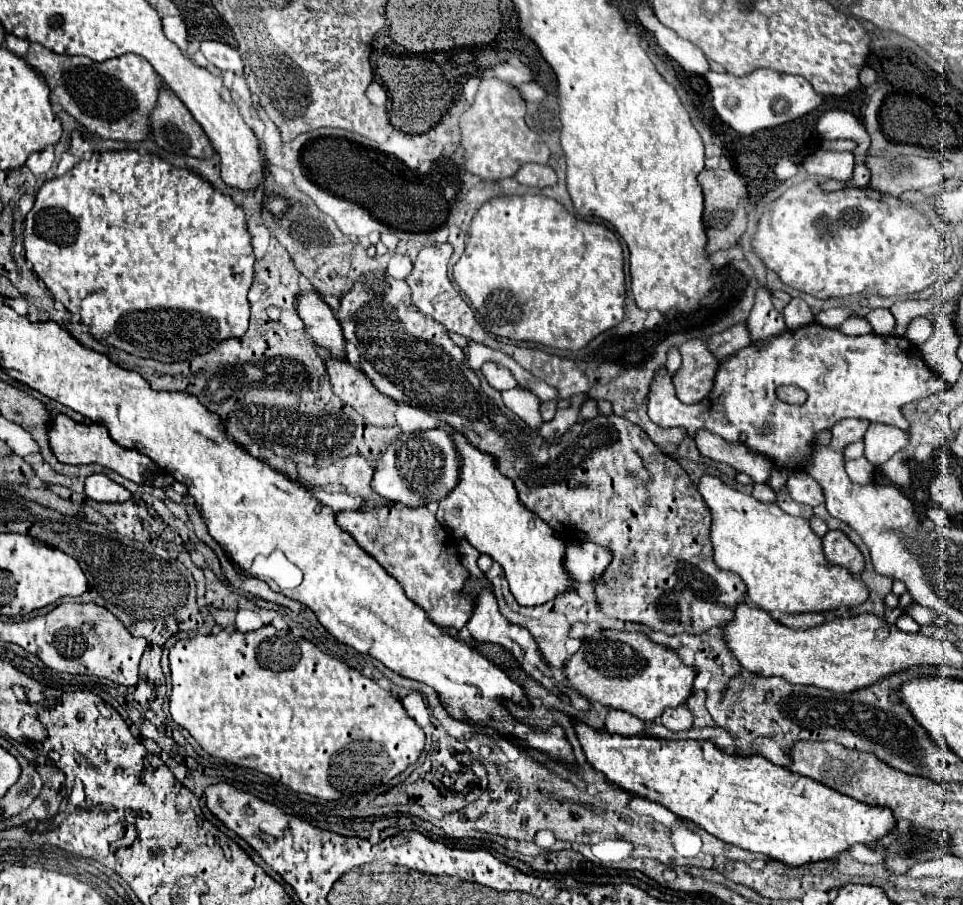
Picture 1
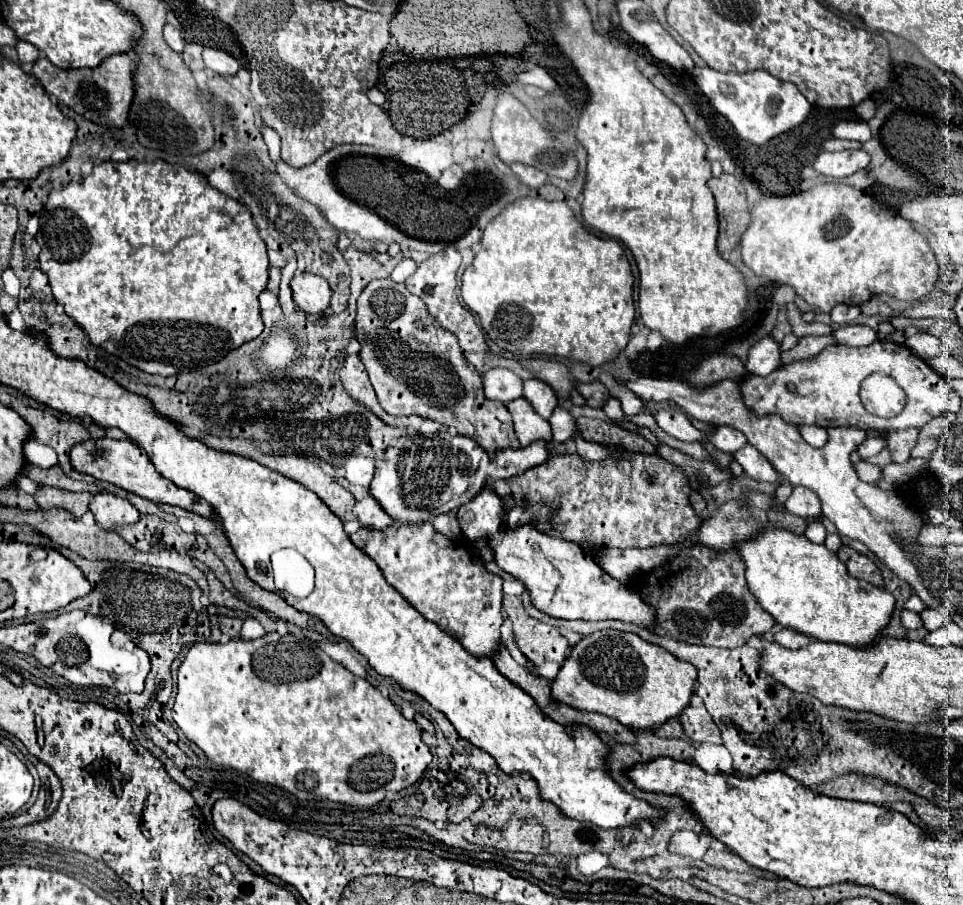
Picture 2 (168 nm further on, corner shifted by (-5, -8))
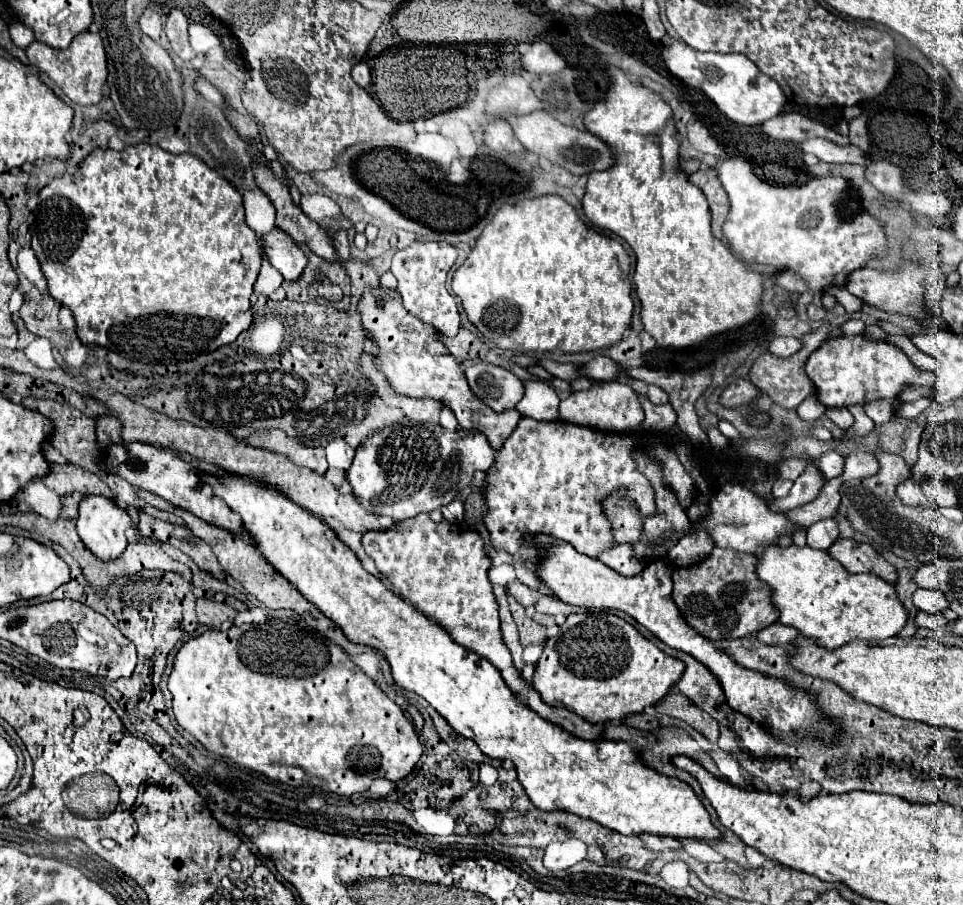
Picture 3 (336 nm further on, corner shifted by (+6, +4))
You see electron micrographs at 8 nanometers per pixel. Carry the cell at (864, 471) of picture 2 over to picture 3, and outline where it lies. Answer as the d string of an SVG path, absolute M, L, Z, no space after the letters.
M829 450L829 452L825 452L825 454L817 460L817 466L821 468L821 474L823 474L827 480L831 480L831 478L835 478L835 476L839 476L839 474L843 472L845 458L843 458L839 452Z

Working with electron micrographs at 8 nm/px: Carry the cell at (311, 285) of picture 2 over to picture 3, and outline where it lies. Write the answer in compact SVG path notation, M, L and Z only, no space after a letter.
M281 230L269 232L265 240L267 244L271 244L267 252L271 266L277 268L287 282L297 282L307 264L307 256L303 254L303 250L297 244L293 244L289 234Z

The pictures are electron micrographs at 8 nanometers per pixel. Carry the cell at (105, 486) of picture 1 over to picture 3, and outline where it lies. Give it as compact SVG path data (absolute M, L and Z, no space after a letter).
M85 496L79 502L79 518L77 518L77 532L79 538L85 542L85 546L101 560L113 560L117 558L125 546L127 546L127 528L131 528L131 516L127 514L125 508L121 508L115 500L107 496Z

